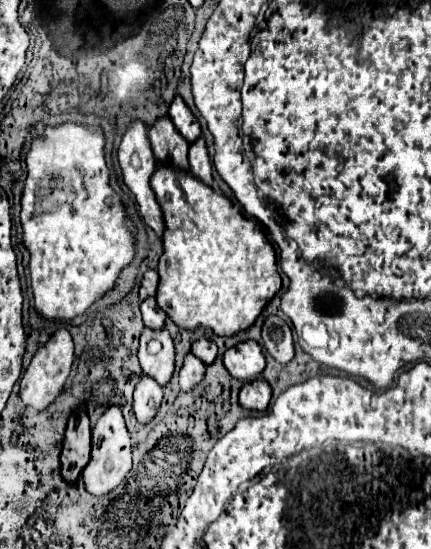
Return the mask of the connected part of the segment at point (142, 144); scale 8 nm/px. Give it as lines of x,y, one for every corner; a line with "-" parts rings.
138,120
132,122
132,126
122,136
122,142
120,142
120,148
118,148
118,160
120,160
124,184
136,196
136,202
138,202
138,210
140,210
142,220
158,236
162,236
164,234
164,218
162,218
162,210
160,210
160,206
156,202
156,194
154,194
154,190
150,186
150,178
152,178
152,174
156,170
156,160
152,156
152,150
150,150
150,144
148,144
148,132
146,132
146,126
142,122
138,122

